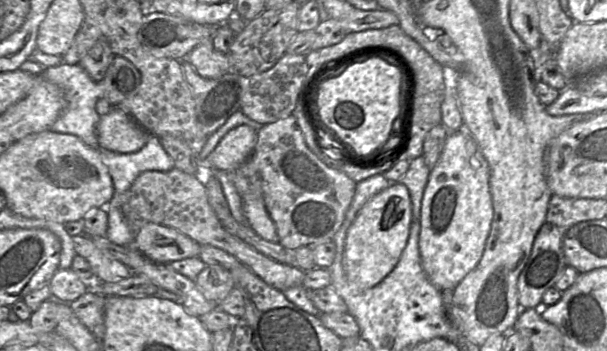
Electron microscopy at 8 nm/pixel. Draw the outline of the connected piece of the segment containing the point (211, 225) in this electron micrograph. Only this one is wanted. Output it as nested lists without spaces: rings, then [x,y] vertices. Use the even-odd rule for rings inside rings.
[[[177,168],[169,171],[144,171],[137,176],[130,188],[120,195],[124,218],[133,232],[148,223],[177,229],[200,245],[211,245],[236,257],[268,285],[280,291],[303,286],[306,272],[299,267],[282,264],[264,254],[240,238],[227,232],[210,206],[205,186],[195,175]]]

